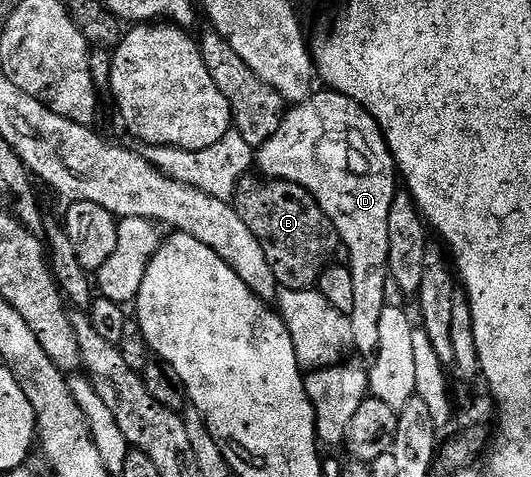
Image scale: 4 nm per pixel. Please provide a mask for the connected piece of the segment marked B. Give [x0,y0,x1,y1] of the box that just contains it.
[235,180,335,290]

